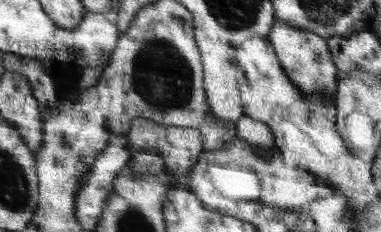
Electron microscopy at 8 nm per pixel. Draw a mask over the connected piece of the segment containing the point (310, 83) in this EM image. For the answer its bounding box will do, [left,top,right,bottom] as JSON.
[267,21,337,101]

